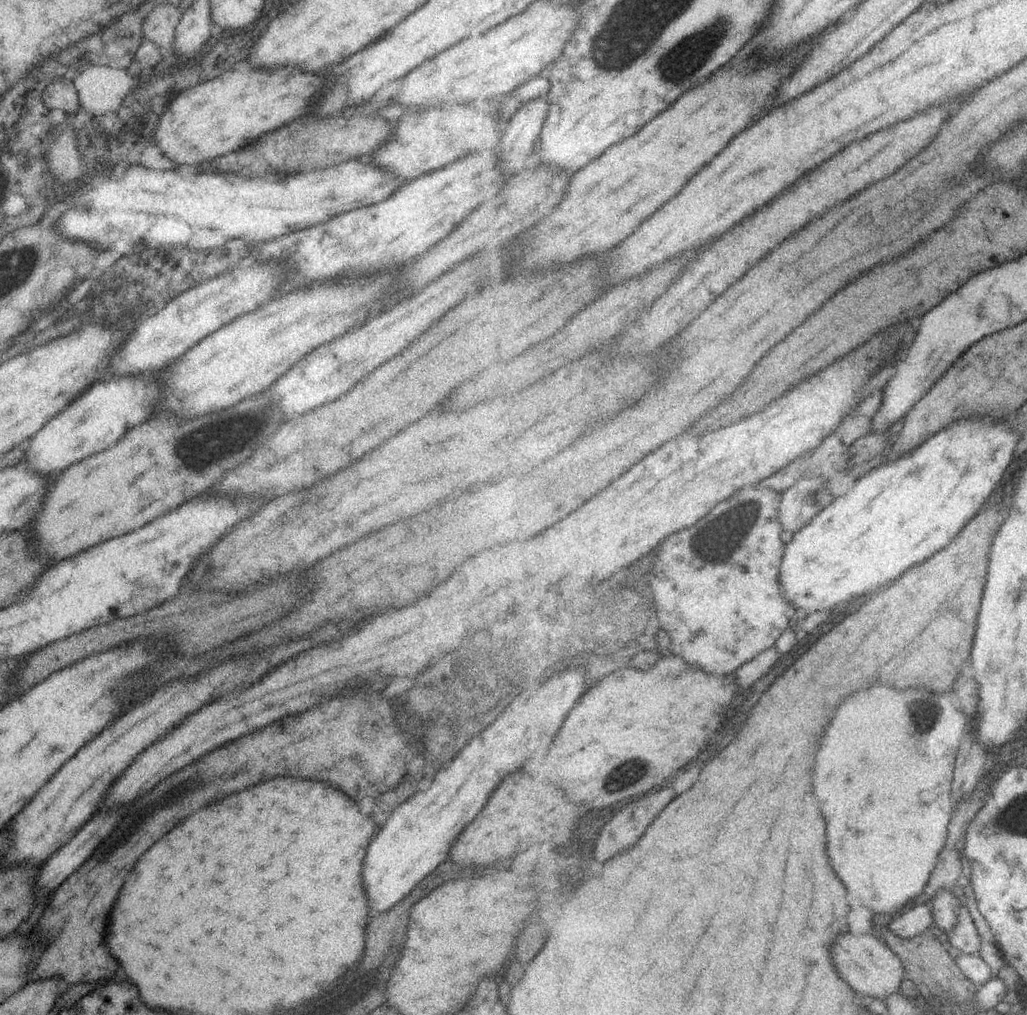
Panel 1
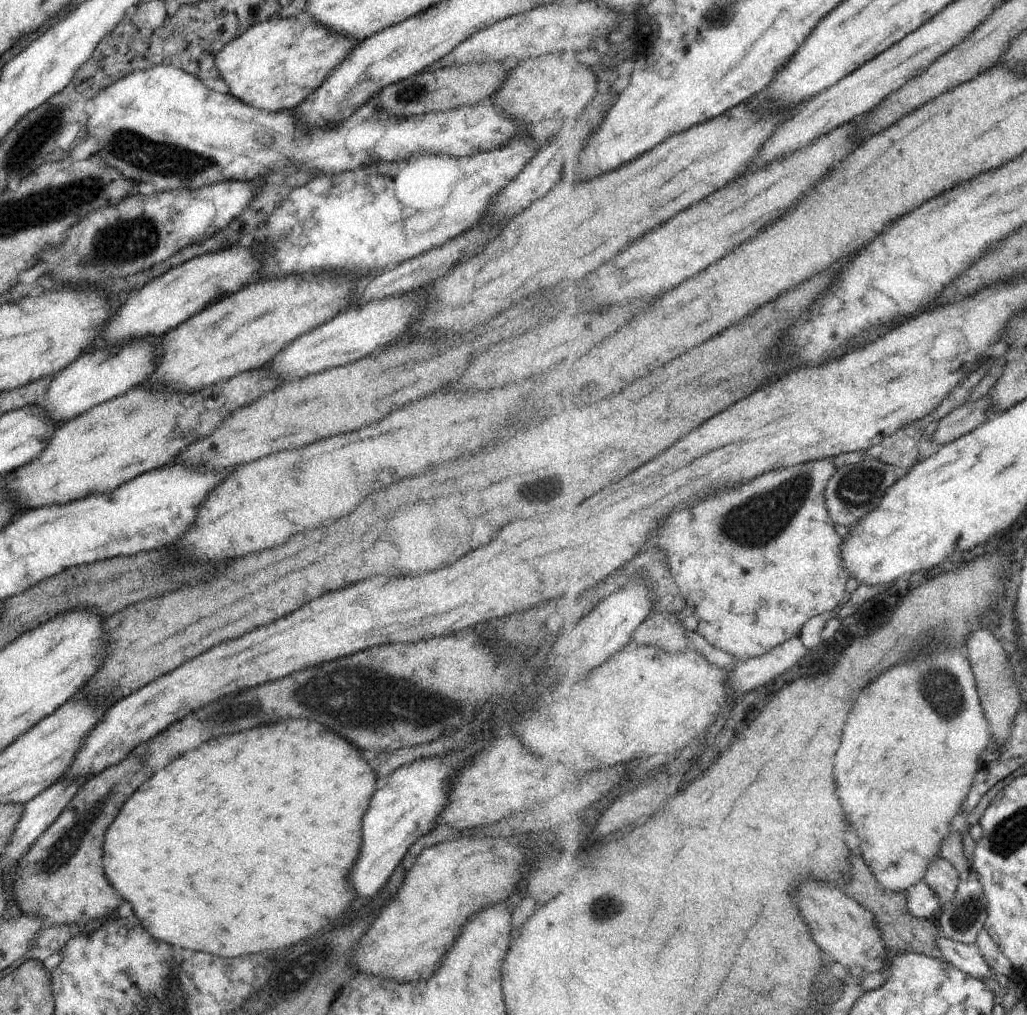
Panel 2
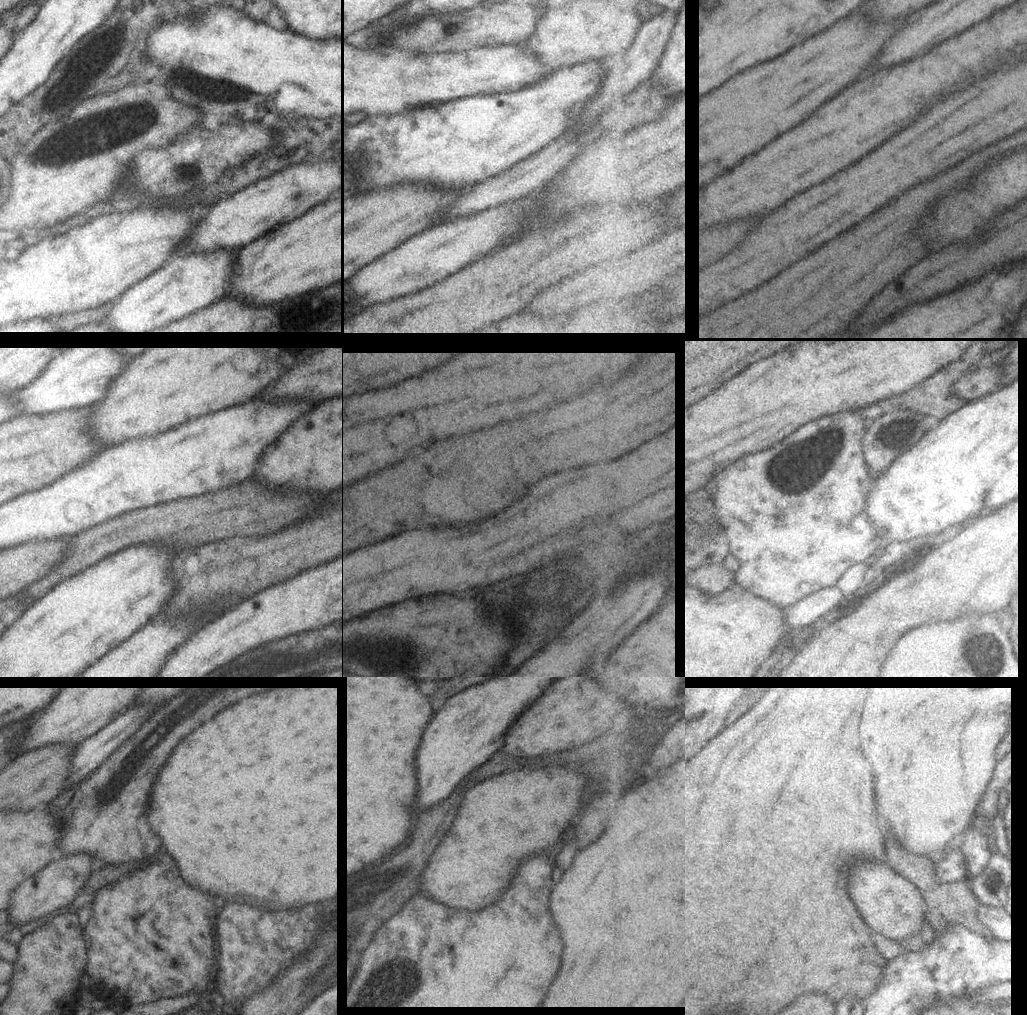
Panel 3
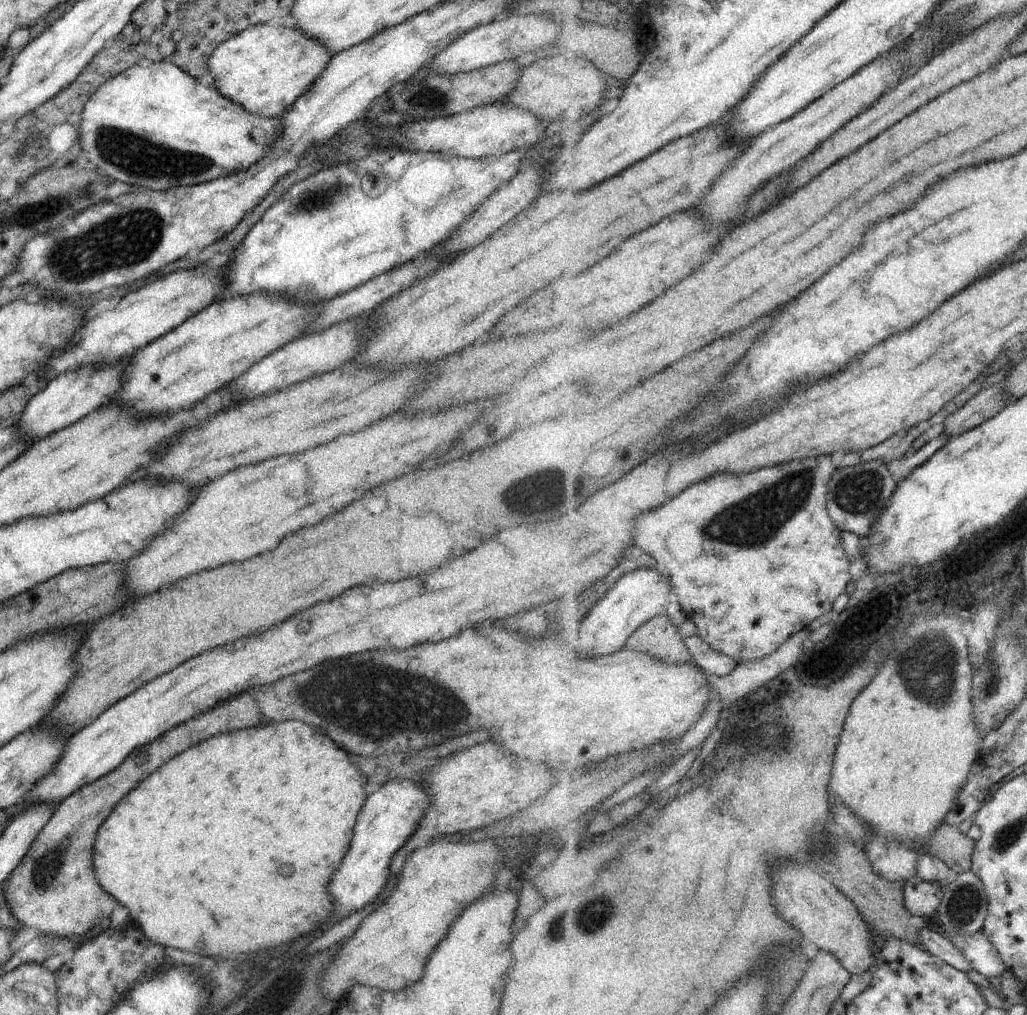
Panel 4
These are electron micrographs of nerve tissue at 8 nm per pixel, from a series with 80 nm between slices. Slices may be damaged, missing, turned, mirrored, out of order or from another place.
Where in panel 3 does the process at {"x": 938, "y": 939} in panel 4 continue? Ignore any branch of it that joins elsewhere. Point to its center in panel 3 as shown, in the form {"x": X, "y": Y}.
{"x": 1004, "y": 928}

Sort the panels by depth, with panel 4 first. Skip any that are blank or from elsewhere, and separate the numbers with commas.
4, 2, 3, 1

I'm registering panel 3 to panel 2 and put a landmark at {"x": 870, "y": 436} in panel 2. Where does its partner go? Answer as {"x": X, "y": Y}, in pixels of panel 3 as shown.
{"x": 905, "y": 386}

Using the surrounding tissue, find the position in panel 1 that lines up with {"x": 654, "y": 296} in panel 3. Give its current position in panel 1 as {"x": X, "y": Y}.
{"x": 545, "y": 394}

